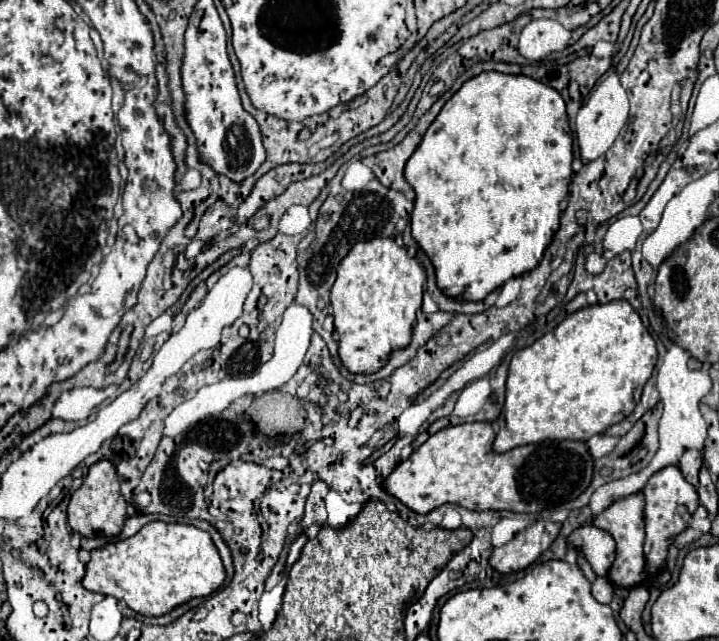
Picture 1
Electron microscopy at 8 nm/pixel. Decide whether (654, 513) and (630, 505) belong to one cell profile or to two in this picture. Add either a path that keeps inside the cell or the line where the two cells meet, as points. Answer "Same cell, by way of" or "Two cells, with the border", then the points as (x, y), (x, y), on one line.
Two cells, with the border (643, 491), (644, 499), (646, 502), (644, 509), (644, 521), (646, 524), (644, 553), (647, 559), (647, 570), (649, 571), (650, 577)

